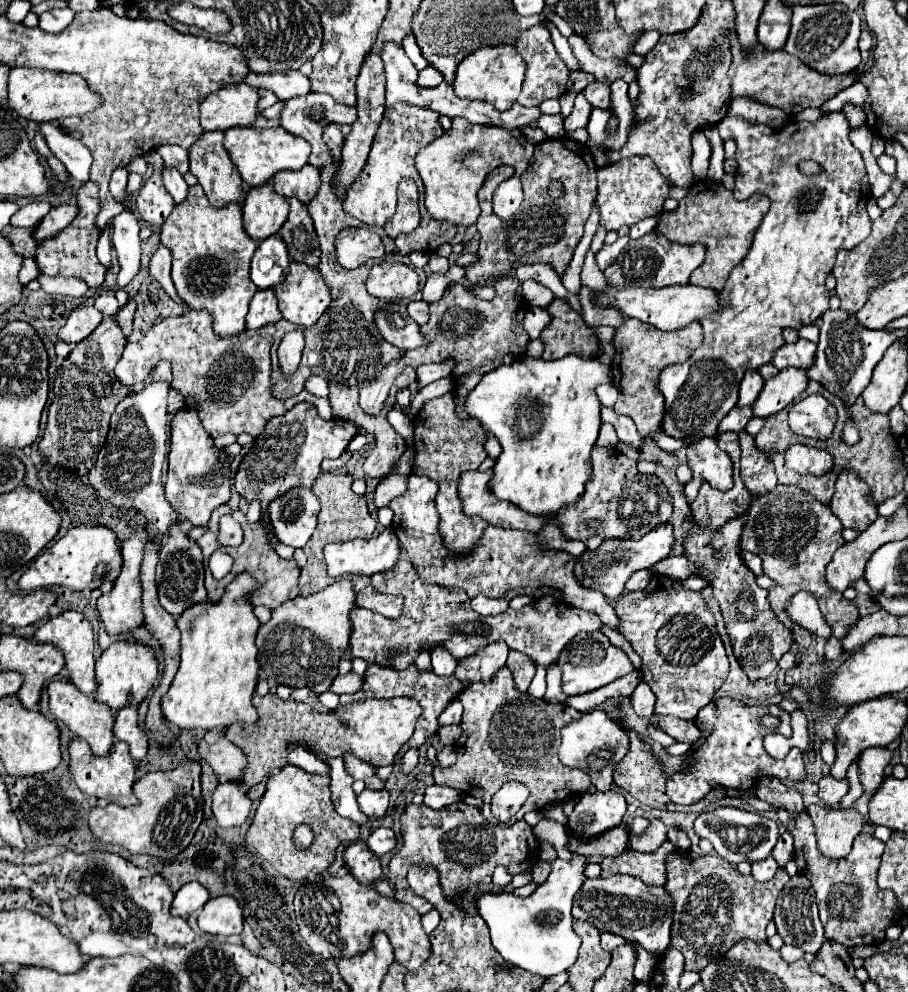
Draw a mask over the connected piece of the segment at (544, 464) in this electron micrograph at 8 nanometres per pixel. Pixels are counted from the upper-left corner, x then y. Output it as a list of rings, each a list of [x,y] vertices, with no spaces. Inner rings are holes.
[[[569,354],[561,360],[545,362],[541,358],[519,358],[513,364],[503,364],[501,368],[495,368],[493,372],[487,372],[481,382],[469,390],[465,396],[465,412],[479,420],[483,428],[493,434],[501,446],[503,452],[499,454],[495,466],[493,466],[493,476],[489,480],[489,490],[507,502],[513,502],[517,508],[543,516],[545,518],[545,528],[541,528],[541,536],[545,542],[541,542],[541,548],[545,550],[561,550],[569,552],[573,558],[579,558],[585,552],[585,544],[569,540],[563,536],[563,530],[559,526],[559,510],[563,506],[575,504],[581,500],[581,494],[585,494],[585,486],[591,478],[591,458],[589,452],[597,440],[601,418],[601,402],[595,394],[595,386],[603,382],[611,382],[611,368],[603,364],[601,360],[583,360],[575,354]]]

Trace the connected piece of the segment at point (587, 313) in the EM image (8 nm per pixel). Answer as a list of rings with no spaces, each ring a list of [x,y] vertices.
[[[581,286],[581,290],[579,290],[583,322],[587,326],[619,328],[623,324],[623,316],[619,316],[619,312],[615,308],[597,308],[597,304],[593,304],[593,296],[589,296],[589,292],[593,292],[589,286]]]

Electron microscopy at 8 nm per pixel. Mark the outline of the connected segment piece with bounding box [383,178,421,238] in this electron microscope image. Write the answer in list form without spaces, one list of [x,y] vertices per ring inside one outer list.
[[[403,178],[398,185],[397,194],[397,212],[383,228],[385,234],[391,238],[397,238],[403,232],[415,230],[421,219],[418,206],[418,188],[415,181]]]

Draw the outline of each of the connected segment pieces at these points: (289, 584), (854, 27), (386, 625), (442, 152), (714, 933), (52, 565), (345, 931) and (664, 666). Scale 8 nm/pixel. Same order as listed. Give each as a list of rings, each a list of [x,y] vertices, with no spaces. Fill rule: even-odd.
[[[225,504],[221,506],[221,508],[217,508],[215,512],[213,512],[213,516],[211,516],[211,520],[209,520],[209,524],[207,524],[207,530],[205,530],[205,534],[197,540],[197,544],[203,548],[203,556],[207,558],[209,554],[213,554],[215,550],[225,550],[229,556],[233,556],[233,570],[223,578],[223,580],[215,580],[211,574],[207,574],[205,576],[205,588],[207,588],[207,597],[213,604],[225,594],[225,588],[233,582],[233,578],[237,576],[237,574],[243,574],[243,572],[247,572],[247,574],[251,574],[257,582],[259,582],[259,588],[257,590],[253,590],[251,594],[249,594],[249,602],[253,604],[253,606],[267,606],[269,610],[273,610],[273,608],[279,608],[283,602],[287,602],[287,600],[293,600],[297,594],[299,594],[299,588],[297,588],[297,578],[299,578],[299,568],[295,566],[295,562],[293,560],[283,560],[283,558],[279,558],[275,552],[273,552],[273,548],[271,546],[267,546],[267,540],[265,540],[265,530],[261,528],[261,524],[257,522],[257,524],[249,524],[247,522],[247,518],[245,518],[245,514],[241,514],[239,510],[231,510],[231,508],[227,508]],[[223,514],[231,514],[231,516],[235,516],[235,520],[241,524],[241,528],[243,528],[243,534],[245,534],[245,540],[243,540],[243,544],[241,546],[237,546],[237,548],[223,548],[223,546],[219,546],[217,544],[217,540],[215,540],[215,534],[217,534],[217,524],[219,524],[219,516],[223,516]]]
[[[825,4],[825,6],[793,6],[791,32],[783,46],[785,52],[797,56],[821,74],[849,74],[861,62],[861,52],[857,48],[861,32],[861,18],[857,12],[845,8],[843,4]]]
[[[399,560],[393,568],[373,574],[371,582],[381,594],[401,594],[405,598],[403,614],[399,620],[389,620],[371,610],[353,608],[349,614],[353,624],[349,650],[353,658],[363,658],[367,664],[381,664],[383,668],[397,668],[397,672],[415,664],[421,650],[431,652],[431,648],[445,648],[455,660],[463,660],[499,640],[509,648],[527,654],[535,664],[549,666],[579,632],[595,632],[601,628],[597,614],[561,604],[555,604],[545,614],[537,612],[531,604],[521,610],[509,608],[497,616],[481,616],[471,608],[471,598],[467,592],[461,592],[461,588],[423,584],[409,560]]]
[[[453,118],[453,124],[441,138],[427,148],[421,148],[415,158],[417,172],[425,188],[425,208],[435,220],[445,220],[455,226],[473,226],[479,218],[477,192],[487,172],[499,164],[509,164],[519,174],[525,160],[525,138],[519,130],[503,130],[497,126],[479,126],[469,120]]]
[[[673,852],[665,866],[665,892],[673,902],[669,946],[677,948],[685,956],[685,970],[701,972],[709,960],[725,956],[737,940],[767,940],[765,926],[773,918],[777,894],[789,882],[783,868],[777,870],[773,880],[755,882],[753,876],[741,876],[735,866],[719,856],[699,856],[693,852],[689,852],[689,856],[681,856],[679,852]]]
[[[75,526],[75,528],[69,528],[63,538],[47,546],[35,558],[35,564],[31,564],[23,572],[17,586],[19,590],[25,590],[25,592],[39,590],[39,588],[53,588],[53,586],[63,586],[69,590],[95,590],[103,582],[113,582],[119,576],[119,572],[121,572],[121,548],[117,546],[117,536],[109,528],[101,528],[101,526]]]
[[[317,876],[313,882],[305,882],[295,894],[295,912],[301,938],[309,944],[311,952],[333,958],[353,958],[367,952],[373,942],[373,934],[385,932],[395,950],[395,962],[407,970],[417,970],[431,952],[429,936],[421,928],[421,916],[403,902],[387,900],[377,894],[375,888],[361,886],[353,876]]]
[[[653,576],[645,590],[623,594],[615,606],[615,612],[619,616],[619,632],[633,644],[635,652],[641,656],[641,674],[657,696],[655,716],[677,716],[693,720],[699,708],[707,706],[715,698],[715,692],[729,674],[729,660],[725,656],[723,642],[715,630],[715,620],[707,610],[701,594],[683,590],[679,580],[675,578]]]

